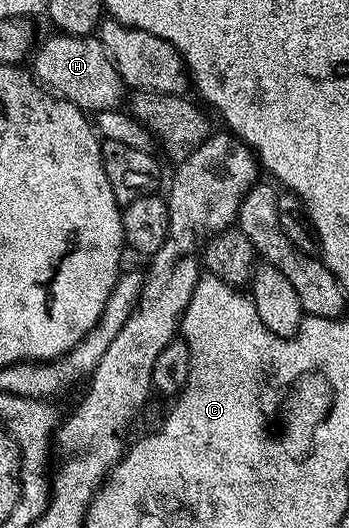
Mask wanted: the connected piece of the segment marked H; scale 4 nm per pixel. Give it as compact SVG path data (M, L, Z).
M54 33L51 39L46 39L43 43L41 40L37 44L32 55L33 59L32 74L34 78L59 99L66 99L87 113L118 109L123 106L124 84L122 78L120 73L116 73L112 61L104 53L97 37Z

